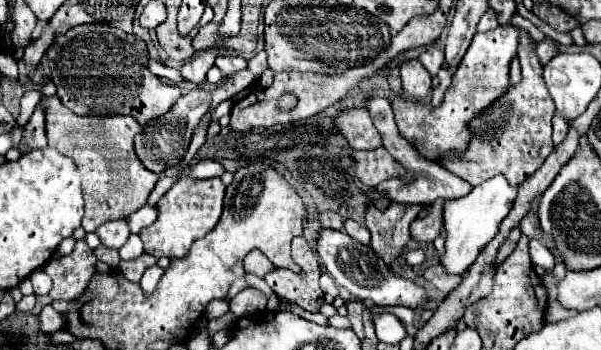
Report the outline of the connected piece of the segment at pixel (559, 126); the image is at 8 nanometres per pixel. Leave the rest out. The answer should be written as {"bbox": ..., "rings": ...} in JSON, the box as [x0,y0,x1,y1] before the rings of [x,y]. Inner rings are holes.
{"bbox":[553,115,567,145],"rings":[[[553,115],[553,143],[559,145],[567,135],[567,121],[561,115]]]}

